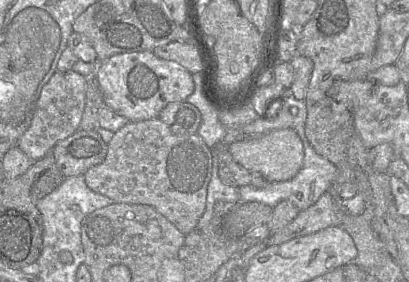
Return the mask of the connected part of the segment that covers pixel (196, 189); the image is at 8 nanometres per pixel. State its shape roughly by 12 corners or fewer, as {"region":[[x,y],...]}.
{"region":[[157,117],[114,132],[84,174],[184,235],[205,211],[212,149]]}

